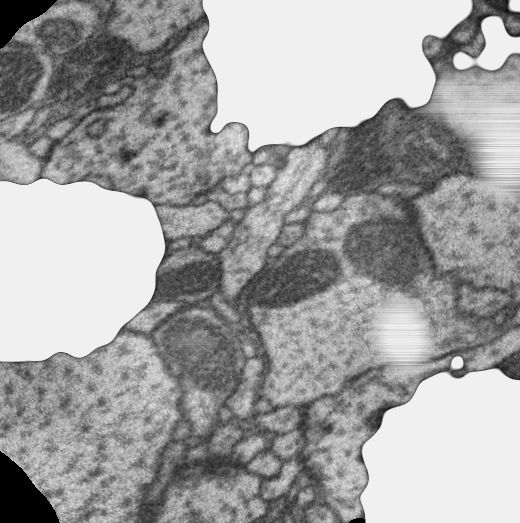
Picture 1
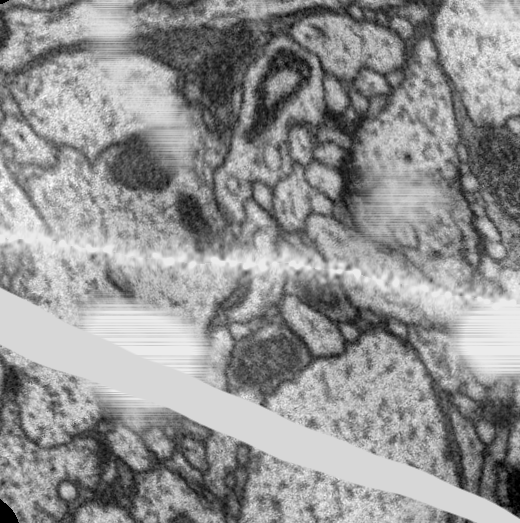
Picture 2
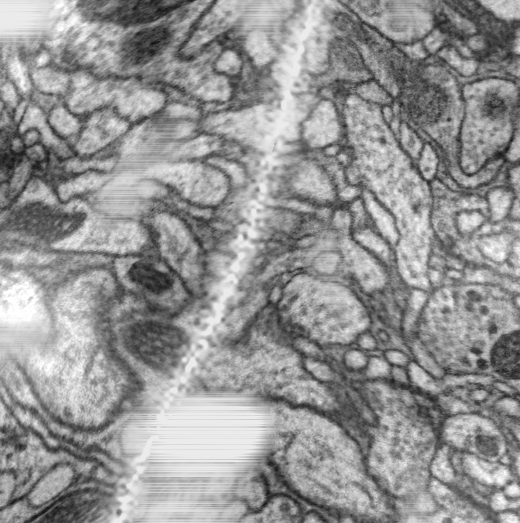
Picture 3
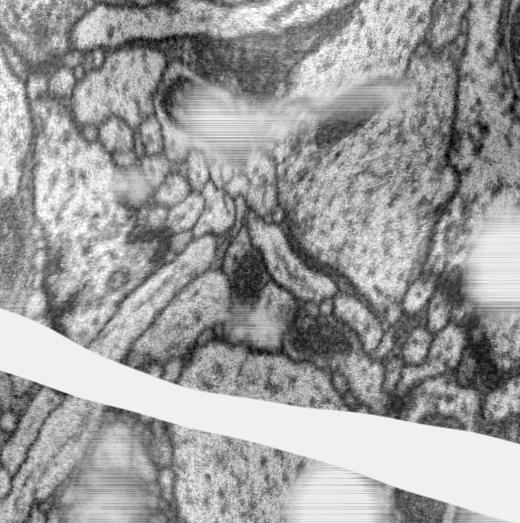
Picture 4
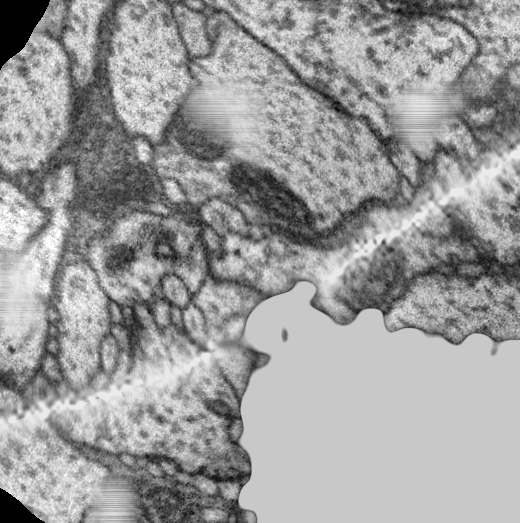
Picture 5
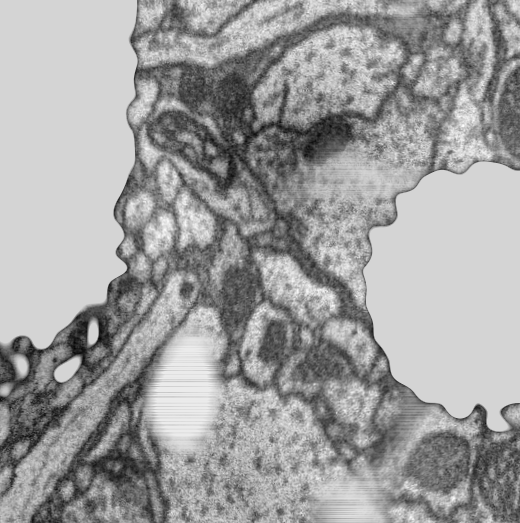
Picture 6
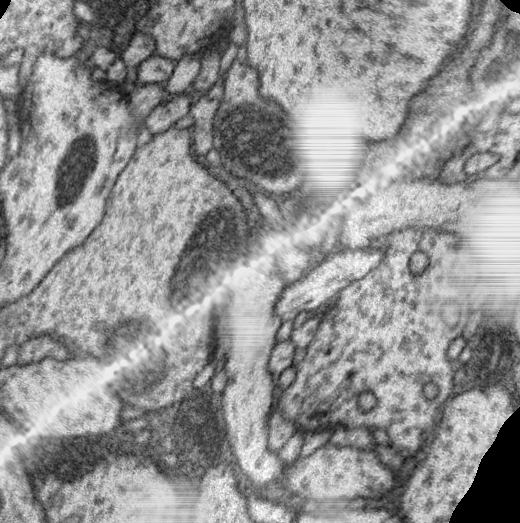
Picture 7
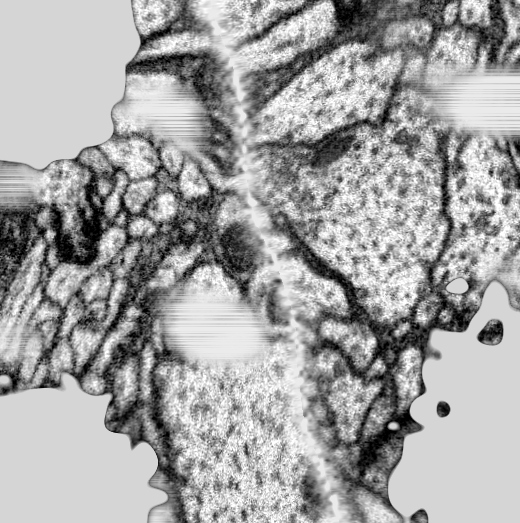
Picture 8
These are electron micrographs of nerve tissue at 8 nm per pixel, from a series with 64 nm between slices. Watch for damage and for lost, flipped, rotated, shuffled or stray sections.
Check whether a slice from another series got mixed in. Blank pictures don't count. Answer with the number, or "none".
3

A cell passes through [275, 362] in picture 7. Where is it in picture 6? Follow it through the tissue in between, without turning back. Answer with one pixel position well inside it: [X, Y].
[166, 175]

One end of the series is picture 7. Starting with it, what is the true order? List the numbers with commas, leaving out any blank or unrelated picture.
7, 1, 5, 2, 4, 6, 8

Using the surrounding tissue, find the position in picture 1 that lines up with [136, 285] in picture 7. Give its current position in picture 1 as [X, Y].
[360, 303]

